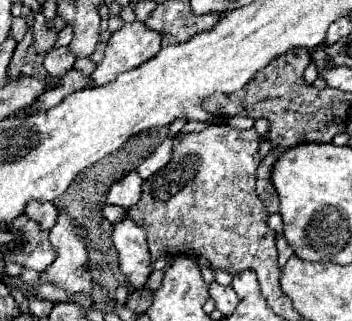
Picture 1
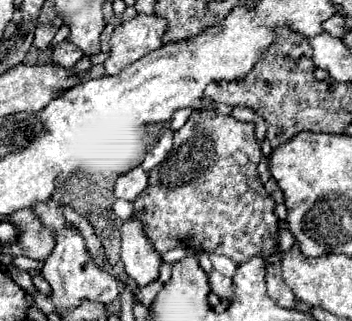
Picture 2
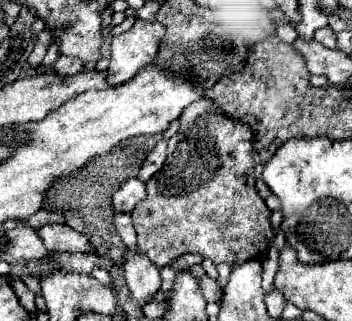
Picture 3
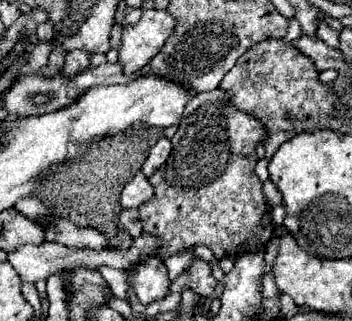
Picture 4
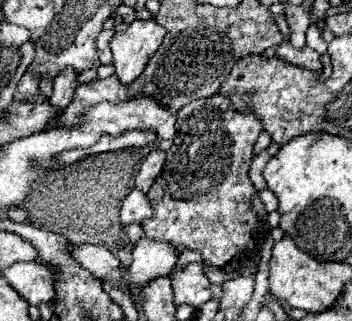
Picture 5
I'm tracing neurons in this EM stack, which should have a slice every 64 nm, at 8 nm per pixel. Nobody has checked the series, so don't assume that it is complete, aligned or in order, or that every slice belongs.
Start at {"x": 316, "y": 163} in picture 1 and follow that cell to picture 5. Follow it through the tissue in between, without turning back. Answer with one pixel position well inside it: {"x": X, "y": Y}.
{"x": 325, "y": 189}

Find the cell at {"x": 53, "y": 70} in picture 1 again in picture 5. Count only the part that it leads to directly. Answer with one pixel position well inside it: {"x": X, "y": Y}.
{"x": 63, "y": 86}

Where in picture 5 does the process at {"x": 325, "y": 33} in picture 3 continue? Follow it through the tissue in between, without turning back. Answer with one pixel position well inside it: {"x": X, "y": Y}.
{"x": 314, "y": 36}

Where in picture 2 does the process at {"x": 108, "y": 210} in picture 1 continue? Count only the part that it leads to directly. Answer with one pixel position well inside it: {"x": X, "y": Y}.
{"x": 124, "y": 210}

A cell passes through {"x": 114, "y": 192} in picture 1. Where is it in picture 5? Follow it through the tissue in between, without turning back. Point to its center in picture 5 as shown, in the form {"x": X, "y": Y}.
{"x": 136, "y": 208}

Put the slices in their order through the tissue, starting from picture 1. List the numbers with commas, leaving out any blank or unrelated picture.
1, 2, 3, 4, 5

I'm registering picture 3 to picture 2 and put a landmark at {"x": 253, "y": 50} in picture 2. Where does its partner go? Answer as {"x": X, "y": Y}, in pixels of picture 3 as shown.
{"x": 249, "y": 59}

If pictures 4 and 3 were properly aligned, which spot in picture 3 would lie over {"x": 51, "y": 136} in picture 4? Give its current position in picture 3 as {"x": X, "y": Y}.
{"x": 46, "y": 145}

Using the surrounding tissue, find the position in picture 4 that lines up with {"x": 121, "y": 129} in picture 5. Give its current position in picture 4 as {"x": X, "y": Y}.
{"x": 128, "y": 116}

